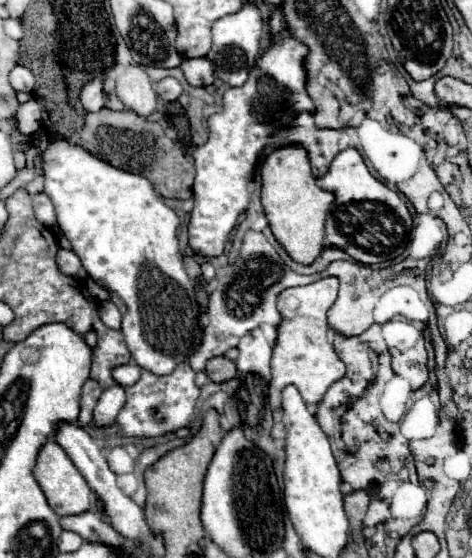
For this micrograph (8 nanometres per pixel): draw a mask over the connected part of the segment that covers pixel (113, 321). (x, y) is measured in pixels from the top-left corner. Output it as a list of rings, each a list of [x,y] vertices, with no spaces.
[[[110,300],[100,302],[98,312],[100,312],[100,320],[102,320],[108,328],[120,330],[120,324],[122,324],[122,322],[120,322],[120,312],[118,312],[118,308],[116,308]]]

